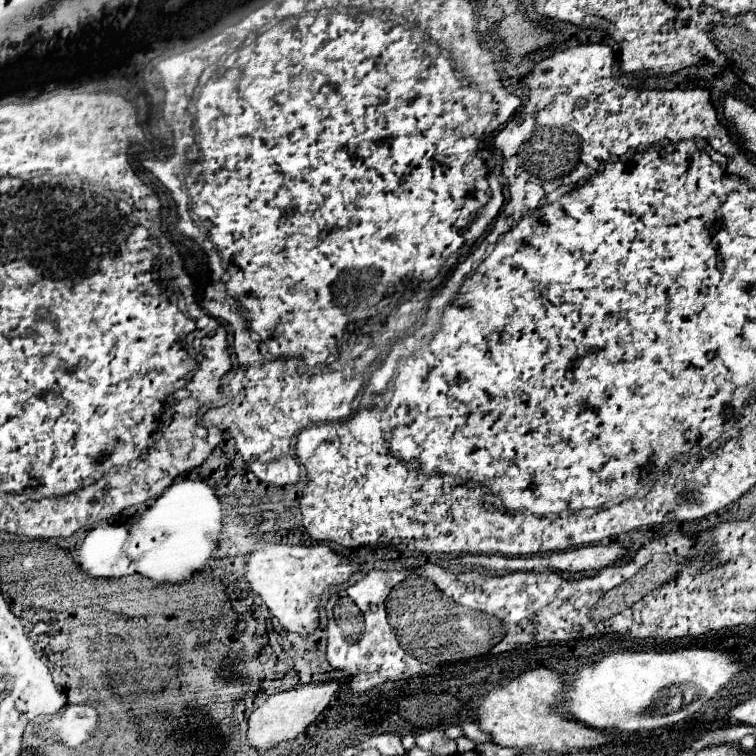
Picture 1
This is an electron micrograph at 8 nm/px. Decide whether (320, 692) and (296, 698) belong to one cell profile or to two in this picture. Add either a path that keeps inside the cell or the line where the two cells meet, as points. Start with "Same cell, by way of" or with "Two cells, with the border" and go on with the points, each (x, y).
Same cell, by way of (309, 702)

